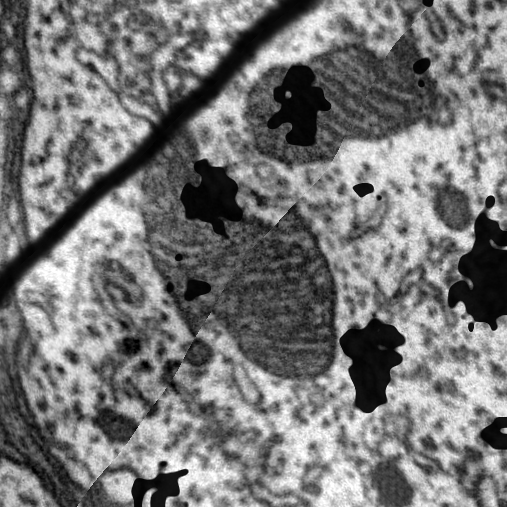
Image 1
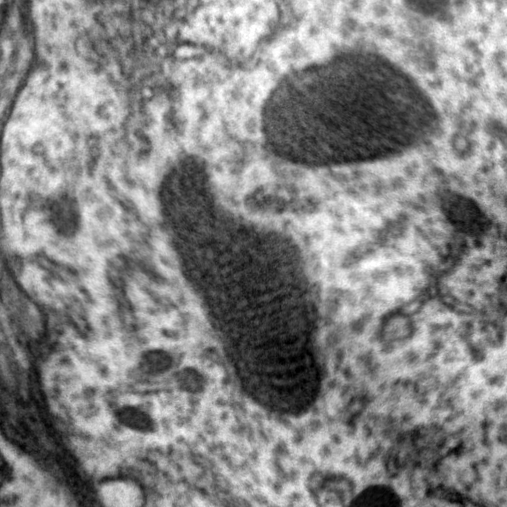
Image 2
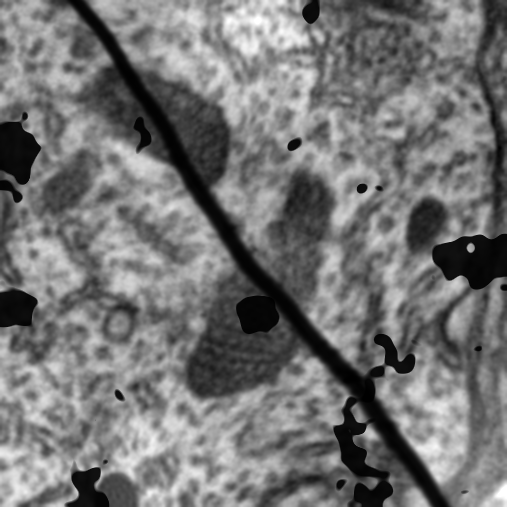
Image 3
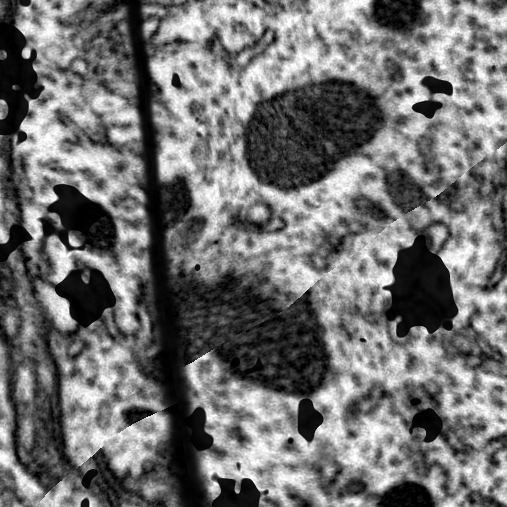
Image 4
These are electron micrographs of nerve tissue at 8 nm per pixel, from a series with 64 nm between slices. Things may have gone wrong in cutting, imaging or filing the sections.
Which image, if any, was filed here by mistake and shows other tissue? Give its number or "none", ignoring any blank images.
none

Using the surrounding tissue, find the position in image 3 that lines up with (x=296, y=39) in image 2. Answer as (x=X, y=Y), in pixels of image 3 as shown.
(x=203, y=54)

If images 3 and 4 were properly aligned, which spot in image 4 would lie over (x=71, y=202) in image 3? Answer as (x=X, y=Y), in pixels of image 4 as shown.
(x=439, y=202)

